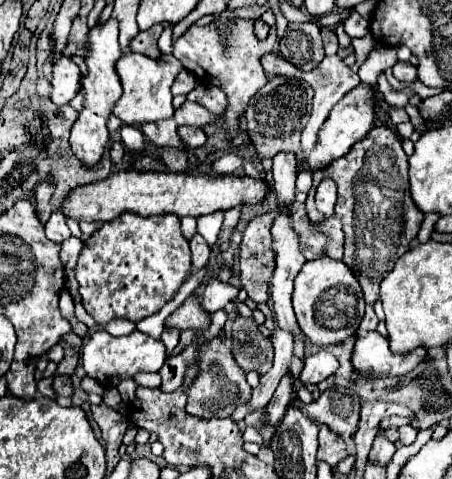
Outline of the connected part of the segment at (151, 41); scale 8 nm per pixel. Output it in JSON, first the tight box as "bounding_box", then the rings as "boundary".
{"bounding_box":[131,23,163,59],"boundary":[[[157,23],[153,25],[151,29],[147,31],[139,31],[133,39],[131,39],[131,51],[137,51],[137,53],[143,53],[143,55],[149,55],[153,59],[159,59],[161,57],[161,51],[157,47],[157,39],[163,31],[163,25]]]}

